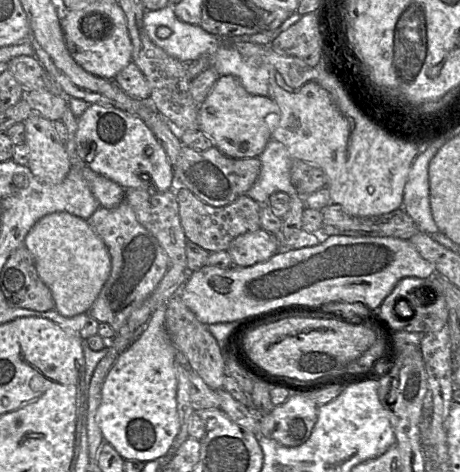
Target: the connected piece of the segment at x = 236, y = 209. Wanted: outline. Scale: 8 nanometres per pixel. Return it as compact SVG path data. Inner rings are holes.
M177 187L177 200L181 225L187 240L210 253L227 250L231 241L237 236L261 228L259 216L261 204L246 194L226 206L214 207L201 201L189 189Z

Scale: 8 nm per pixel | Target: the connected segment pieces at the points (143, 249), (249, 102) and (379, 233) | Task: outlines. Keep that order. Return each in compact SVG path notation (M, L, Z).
M123 201L119 206L113 209L99 206L87 220L105 243L111 257L110 275L88 313L89 316L92 316L99 323L108 323L117 333L126 323L131 313L150 296L160 283L170 267L169 258L158 240L138 222L135 212L126 201Z
M232 75L220 76L199 106L199 129L208 135L214 146L233 159L259 157L279 121L279 107L270 98L248 93L239 79Z
M330 202L321 209L321 213L321 235L396 237L409 240L419 231L414 220L402 208L379 216L357 217L345 212L339 204Z

